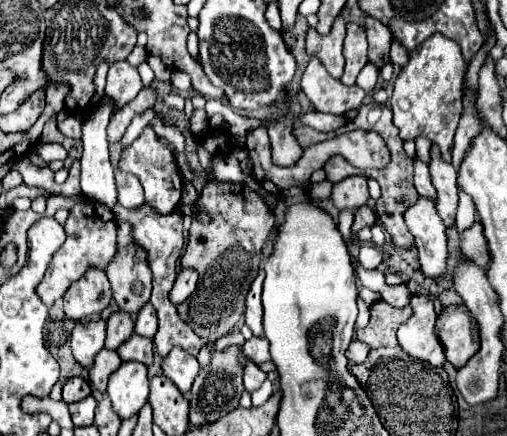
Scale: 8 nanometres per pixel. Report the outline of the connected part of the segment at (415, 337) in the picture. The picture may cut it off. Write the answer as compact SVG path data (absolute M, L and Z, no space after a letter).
M411 294L409 306L413 308L413 316L397 330L401 348L413 358L427 360L433 366L441 366L445 362L445 354L435 334L437 314L433 302L423 294Z

